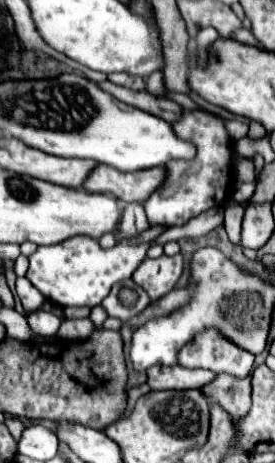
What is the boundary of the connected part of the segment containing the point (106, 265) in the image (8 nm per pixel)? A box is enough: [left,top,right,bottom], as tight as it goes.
[27,235,149,307]

